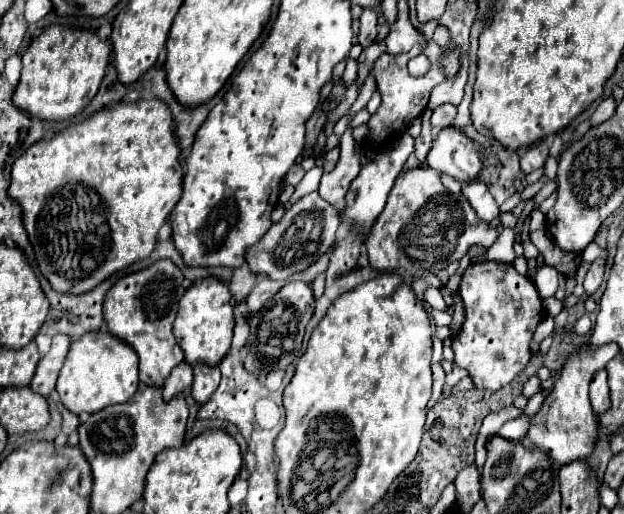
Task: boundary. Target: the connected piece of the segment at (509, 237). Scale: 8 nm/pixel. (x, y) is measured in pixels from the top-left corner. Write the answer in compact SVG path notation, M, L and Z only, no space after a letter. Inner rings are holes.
M503 228L497 242L487 250L487 258L495 260L495 262L509 262L511 264L515 260L513 242L515 242L515 228Z

